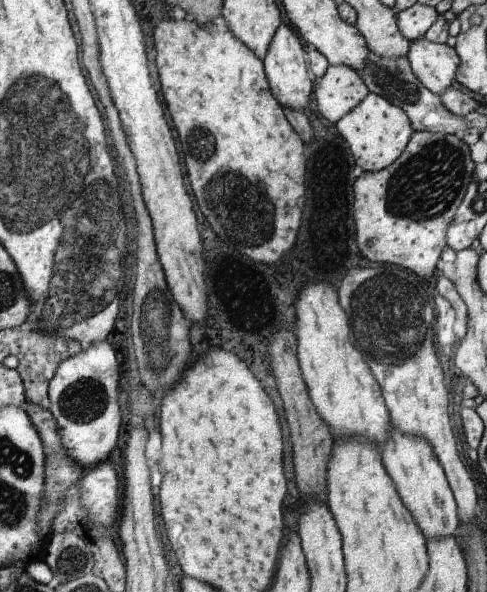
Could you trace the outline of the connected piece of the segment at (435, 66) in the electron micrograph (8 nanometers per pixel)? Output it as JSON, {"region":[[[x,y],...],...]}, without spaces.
{"region":[[[426,37],[411,41],[406,57],[416,78],[438,96],[450,88],[460,64],[454,47],[430,42]]]}

